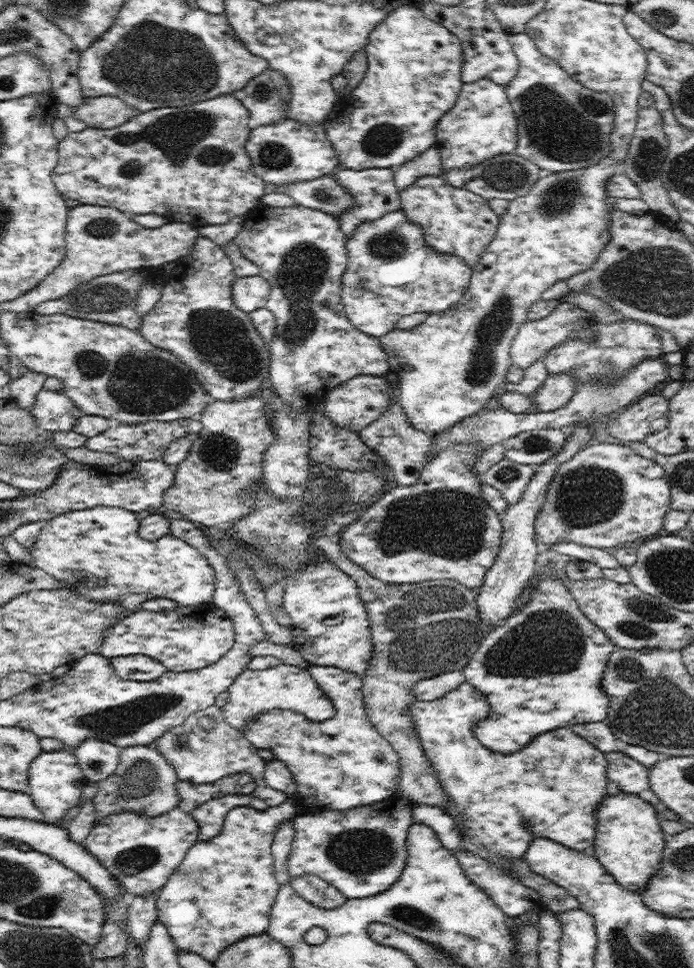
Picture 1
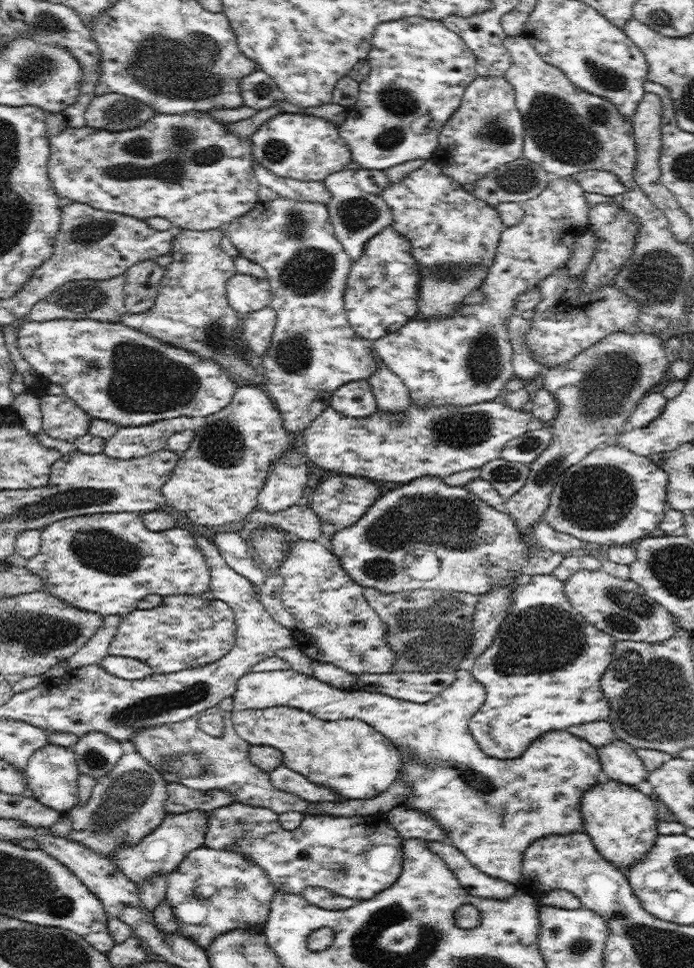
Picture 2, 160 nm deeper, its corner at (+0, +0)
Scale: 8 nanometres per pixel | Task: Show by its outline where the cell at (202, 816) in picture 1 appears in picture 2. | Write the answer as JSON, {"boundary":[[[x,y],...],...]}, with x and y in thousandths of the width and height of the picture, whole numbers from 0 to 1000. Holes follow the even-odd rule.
{"boundary":[[[337,829],[298,839],[294,874],[308,878],[341,878],[352,885],[363,887],[383,900],[399,920],[435,925],[439,917],[460,915],[487,926],[530,930],[565,915],[581,898],[581,866],[561,852],[555,841],[490,843],[444,840],[434,847],[434,852],[419,858],[405,854],[401,841],[393,837]]]}

